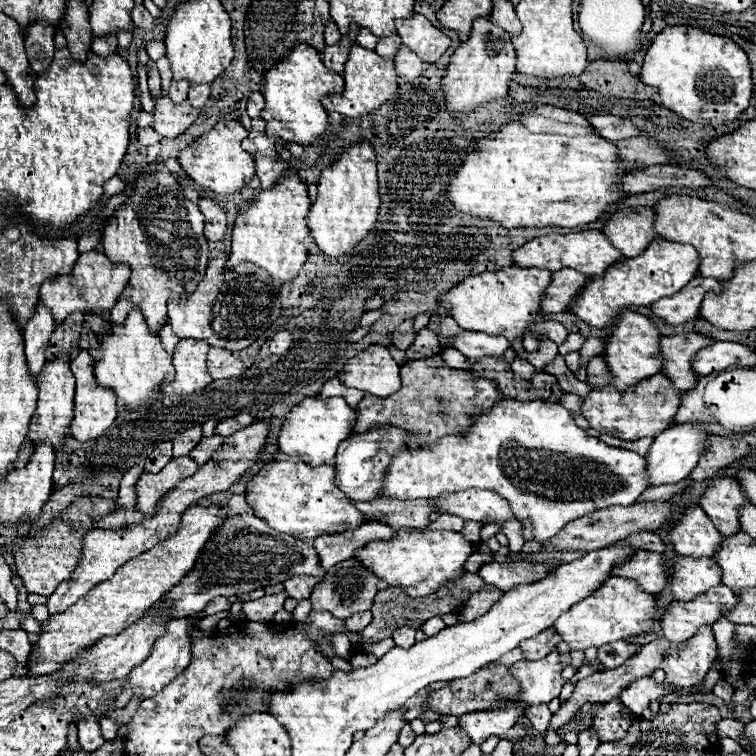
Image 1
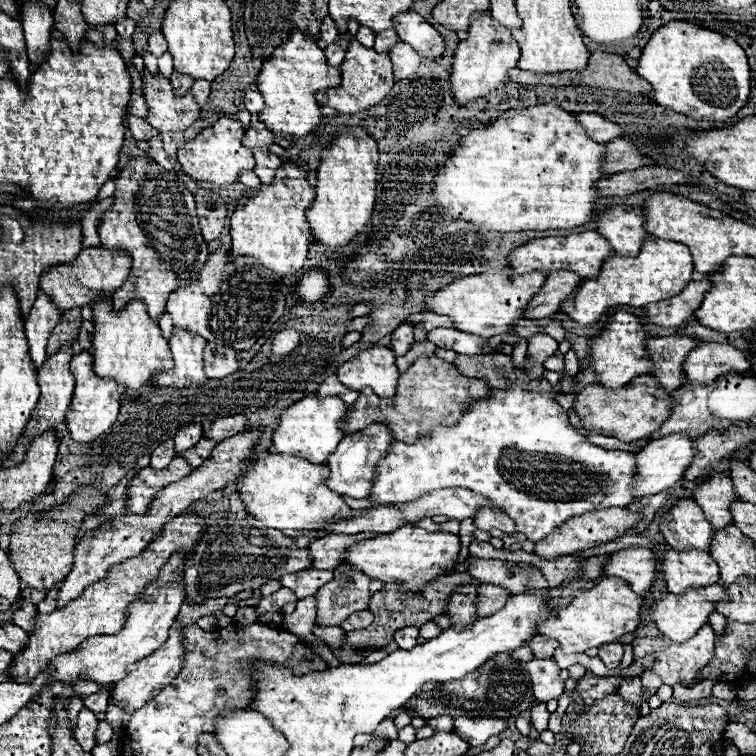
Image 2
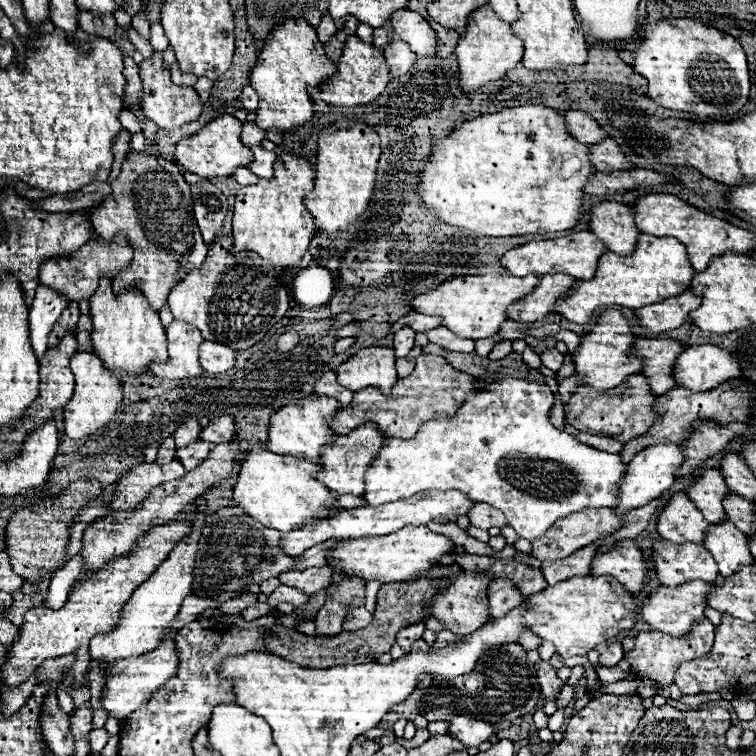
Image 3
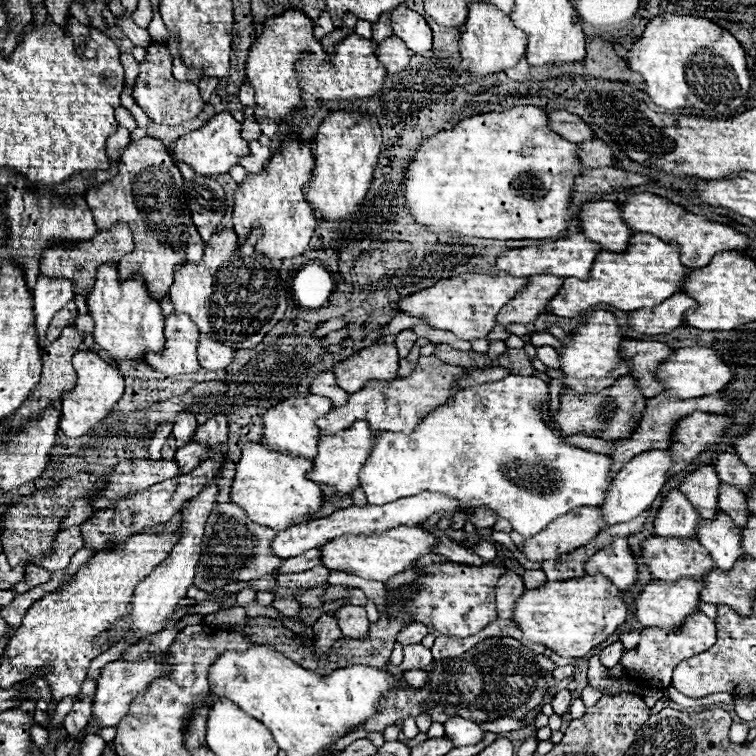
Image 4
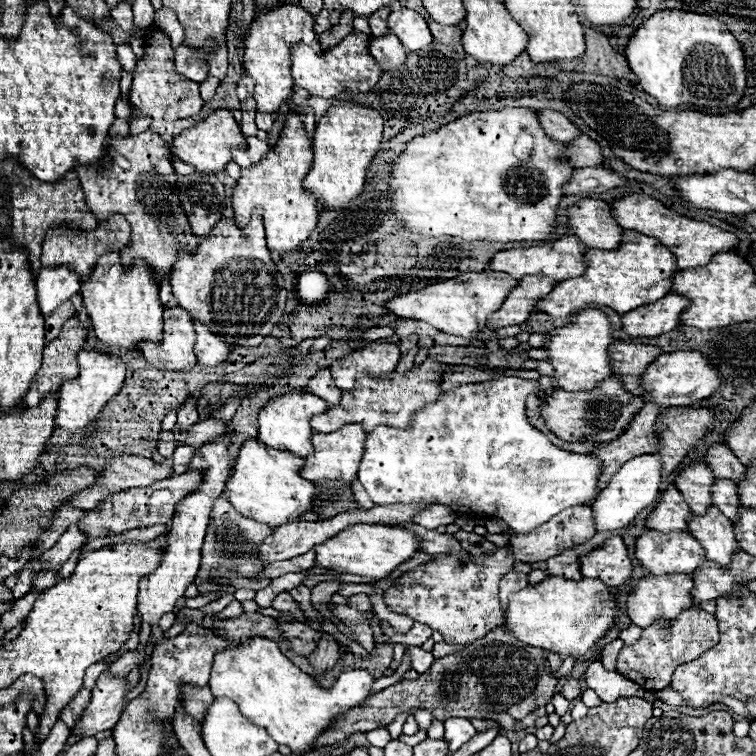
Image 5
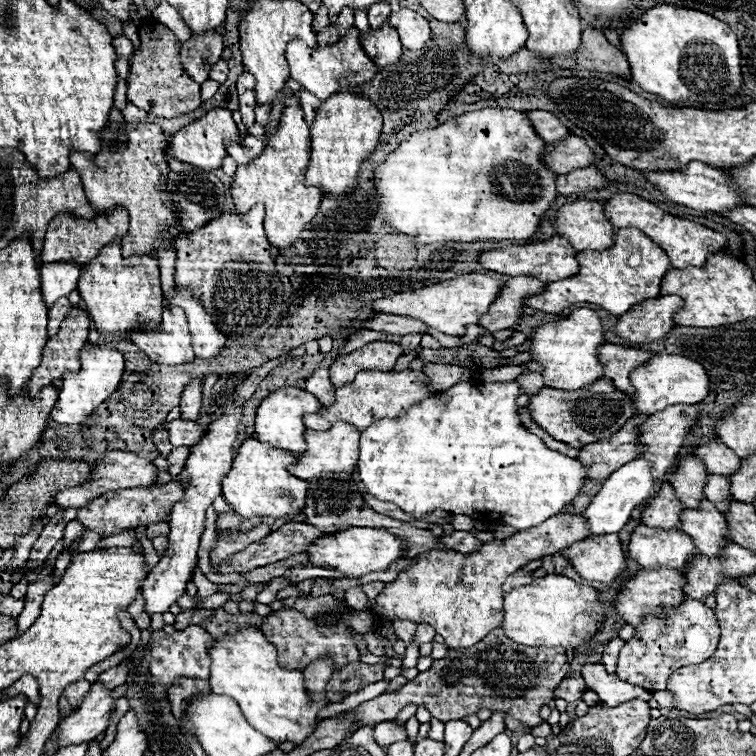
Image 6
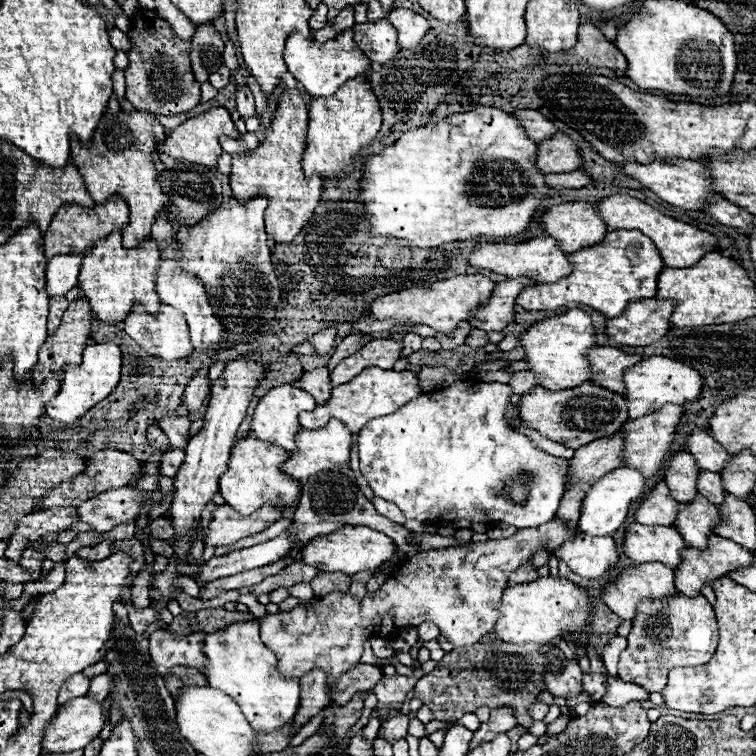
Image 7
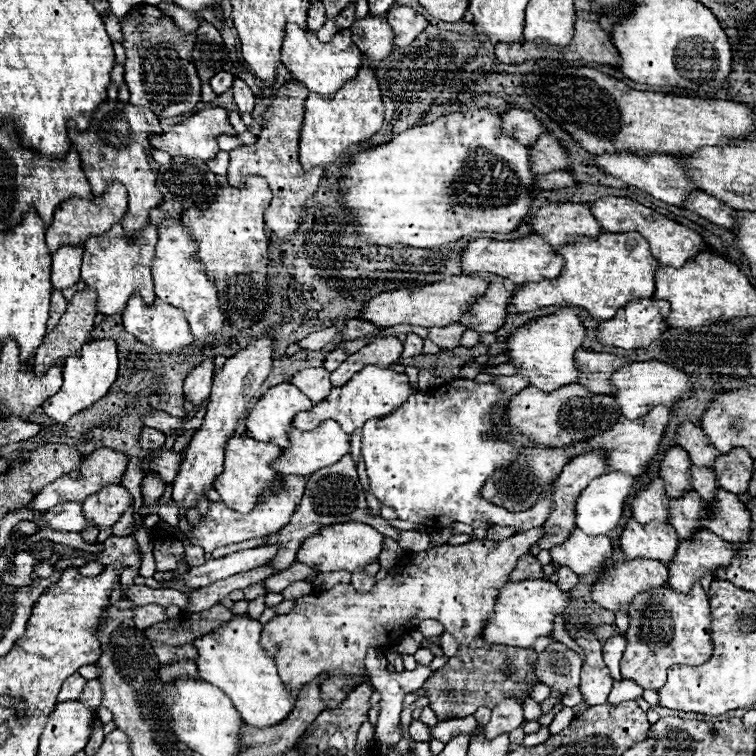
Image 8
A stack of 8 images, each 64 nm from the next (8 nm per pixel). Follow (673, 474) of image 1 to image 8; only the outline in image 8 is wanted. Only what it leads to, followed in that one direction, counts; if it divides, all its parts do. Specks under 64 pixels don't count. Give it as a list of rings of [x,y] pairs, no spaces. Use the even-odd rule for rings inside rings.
[[[608,472],[604,476],[592,480],[592,484],[588,484],[588,488],[580,494],[580,498],[576,502],[576,526],[588,536],[606,536],[608,532],[612,532],[618,526],[624,504],[630,496],[634,496],[638,492],[638,486],[640,486],[640,482],[634,476],[628,476],[624,472]]]

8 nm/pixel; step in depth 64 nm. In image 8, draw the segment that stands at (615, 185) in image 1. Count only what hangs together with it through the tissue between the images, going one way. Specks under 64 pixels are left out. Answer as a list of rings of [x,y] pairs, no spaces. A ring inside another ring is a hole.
[[[474,108],[464,112],[454,112],[448,116],[438,118],[432,124],[426,126],[414,126],[408,128],[406,132],[400,132],[392,142],[370,148],[370,150],[360,150],[354,152],[352,158],[344,164],[342,168],[344,178],[338,182],[340,188],[344,188],[344,198],[342,204],[350,210],[356,226],[358,226],[358,234],[362,236],[364,242],[368,244],[380,244],[380,246],[390,246],[390,244],[404,244],[404,246],[412,246],[412,248],[434,248],[434,246],[442,246],[454,240],[460,240],[464,236],[476,234],[476,232],[496,232],[496,234],[510,234],[514,232],[522,220],[526,218],[530,204],[536,196],[538,190],[534,190],[536,186],[536,176],[530,170],[530,146],[528,144],[520,144],[514,136],[506,136],[502,132],[502,118],[498,112],[486,110],[486,108]]]

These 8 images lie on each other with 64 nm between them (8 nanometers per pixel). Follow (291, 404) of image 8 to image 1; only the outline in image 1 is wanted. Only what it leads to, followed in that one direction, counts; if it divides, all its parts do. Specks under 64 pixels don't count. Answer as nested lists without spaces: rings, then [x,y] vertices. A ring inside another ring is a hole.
[[[304,398],[286,416],[286,422],[284,422],[280,438],[278,438],[278,446],[280,446],[280,452],[284,452],[288,456],[300,454],[302,462],[306,462],[310,466],[322,466],[328,462],[332,464],[338,444],[352,434],[354,424],[356,424],[356,410],[350,408],[346,404],[346,400],[342,400],[342,398],[332,398],[332,400]]]

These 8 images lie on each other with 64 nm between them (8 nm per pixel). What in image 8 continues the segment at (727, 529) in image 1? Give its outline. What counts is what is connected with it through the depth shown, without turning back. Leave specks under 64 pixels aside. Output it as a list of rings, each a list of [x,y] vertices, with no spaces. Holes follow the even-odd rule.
[[[670,448],[664,452],[660,464],[660,478],[666,484],[666,492],[670,498],[682,498],[684,492],[692,490],[690,482],[690,456],[682,448]]]

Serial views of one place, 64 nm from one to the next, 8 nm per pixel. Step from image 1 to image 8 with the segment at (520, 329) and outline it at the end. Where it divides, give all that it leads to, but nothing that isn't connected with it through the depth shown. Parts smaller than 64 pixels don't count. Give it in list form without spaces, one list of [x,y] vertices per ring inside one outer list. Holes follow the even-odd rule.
[[[448,276],[442,282],[426,284],[422,288],[402,288],[392,292],[382,292],[376,298],[372,298],[360,318],[368,320],[372,324],[378,324],[382,328],[396,326],[396,324],[412,324],[412,326],[424,326],[424,328],[446,328],[460,320],[462,314],[466,314],[472,304],[478,300],[478,296],[484,296],[488,290],[488,282],[484,278],[472,278],[472,276]]]

